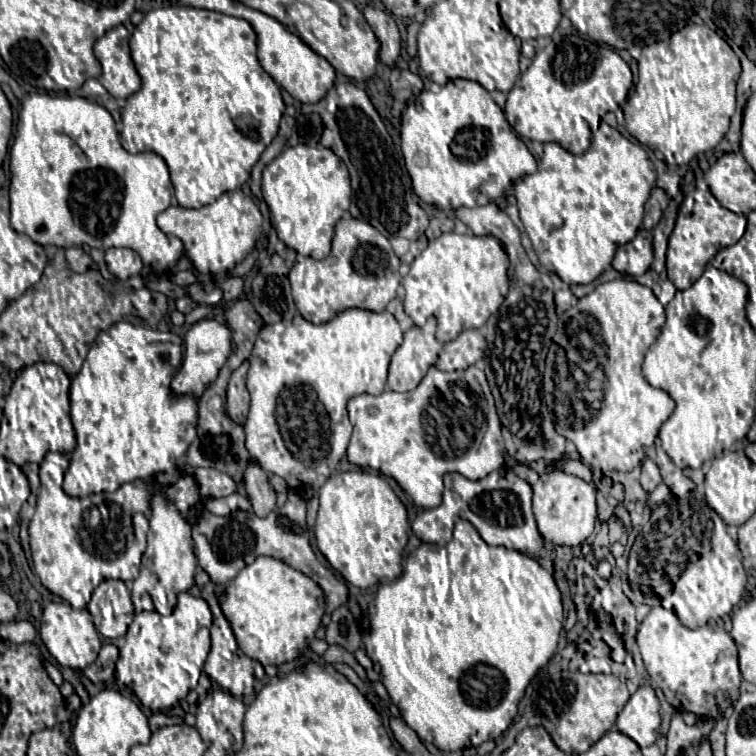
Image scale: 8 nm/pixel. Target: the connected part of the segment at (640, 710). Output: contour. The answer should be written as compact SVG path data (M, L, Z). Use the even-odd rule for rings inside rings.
M643 684L619 712L617 728L633 738L641 748L645 748L657 740L659 726L659 700L655 696L655 690L649 684Z

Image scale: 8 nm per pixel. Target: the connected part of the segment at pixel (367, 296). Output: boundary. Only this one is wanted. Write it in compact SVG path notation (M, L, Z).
M357 218L339 220L335 224L333 250L327 258L317 262L311 262L311 258L299 258L289 272L295 306L301 316L313 324L323 324L347 308L383 312L397 296L399 278L399 258L395 256L391 242L369 222Z

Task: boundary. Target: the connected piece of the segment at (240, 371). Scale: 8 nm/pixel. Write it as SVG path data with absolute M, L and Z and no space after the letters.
M245 360L233 374L229 380L229 388L227 388L227 412L231 416L233 422L237 424L245 424L245 418L249 414L249 392L245 388L245 376L249 370L249 362Z

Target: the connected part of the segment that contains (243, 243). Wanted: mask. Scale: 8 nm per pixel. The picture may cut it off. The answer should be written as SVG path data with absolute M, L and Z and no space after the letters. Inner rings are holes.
M236 189L225 192L213 204L199 210L189 210L181 206L169 206L157 216L157 226L183 242L183 254L191 260L195 270L201 274L227 276L235 264L245 260L245 256L255 248L255 242L262 231L263 216L253 198Z

